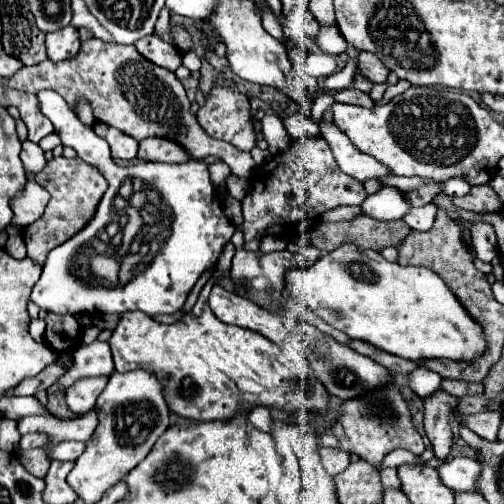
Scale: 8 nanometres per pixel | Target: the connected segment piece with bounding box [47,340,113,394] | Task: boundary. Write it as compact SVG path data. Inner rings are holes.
M97 340L93 344L79 346L73 354L73 368L67 370L57 380L57 386L53 386L53 390L47 390L47 394L67 390L77 378L103 376L103 374L111 374L111 372L113 372L113 356L111 356L109 342Z

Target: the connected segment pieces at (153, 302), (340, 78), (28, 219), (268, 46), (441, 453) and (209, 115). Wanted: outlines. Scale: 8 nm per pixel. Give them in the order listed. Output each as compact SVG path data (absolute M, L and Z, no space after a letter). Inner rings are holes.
M55 90L37 92L37 100L39 110L55 126L61 144L71 146L81 160L105 174L109 188L85 230L49 252L31 300L43 312L55 314L141 310L155 316L181 310L195 282L203 272L215 270L223 246L235 234L235 226L215 200L207 164L189 160L183 164L139 162L125 168L117 166L109 156L107 142L77 118ZM125 216L129 216L127 224L141 220L135 238L127 234Z
M349 46L349 50L351 50L351 54L347 54L347 58L349 58L349 60L347 60L347 66L345 66L339 74L329 76L329 78L323 82L321 89L333 90L333 88L347 88L347 86L351 84L353 72L355 72L355 68L357 68L357 50L355 50L353 46Z
M29 178L23 190L11 200L11 210L15 214L11 220L11 226L25 228L37 218L41 218L49 198L51 198L49 192L41 184L37 184L33 178Z
M221 2L221 10L217 10L217 14L213 14L213 18L209 18L209 22L221 34L221 38L227 46L227 60L237 76L241 76L243 80L249 80L249 82L273 86L279 92L283 92L285 96L299 102L301 106L309 108L311 96L307 92L307 86L299 84L299 80L293 78L293 68L287 58L287 50L285 50L283 42L275 40L273 36L269 36L263 30L261 20L257 18L257 14L253 14L253 2Z
M439 390L435 396L431 396L423 402L425 402L425 434L431 440L435 456L439 460L445 460L449 456L451 444L453 444L449 418L453 414L453 408L457 408L459 400L455 400L451 394L443 394L443 390Z
M213 88L205 98L205 104L199 106L197 110L197 121L209 136L217 140L225 140L241 152L249 152L257 142L251 124L251 104L249 98L241 92L229 88Z

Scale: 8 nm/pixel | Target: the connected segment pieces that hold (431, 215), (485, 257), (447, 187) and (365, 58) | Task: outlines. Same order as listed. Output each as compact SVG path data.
M431 202L423 208L409 208L407 214L403 216L403 222L409 226L409 228L415 228L415 230L429 230L435 222L435 212L437 212L437 204Z
M471 222L469 234L471 234L475 256L483 262L491 262L491 258L495 258L497 254L497 236L493 226L485 222Z
M451 180L447 184L443 184L443 192L447 196L465 196L469 192L469 184L465 184L465 180Z
M359 52L359 70L361 74L373 82L373 84L381 84L381 82L387 82L387 74L389 70L385 70L385 64L375 58L375 54L365 54L365 52Z

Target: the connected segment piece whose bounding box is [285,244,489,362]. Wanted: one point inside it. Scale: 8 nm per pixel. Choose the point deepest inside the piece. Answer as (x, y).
(408, 311)

